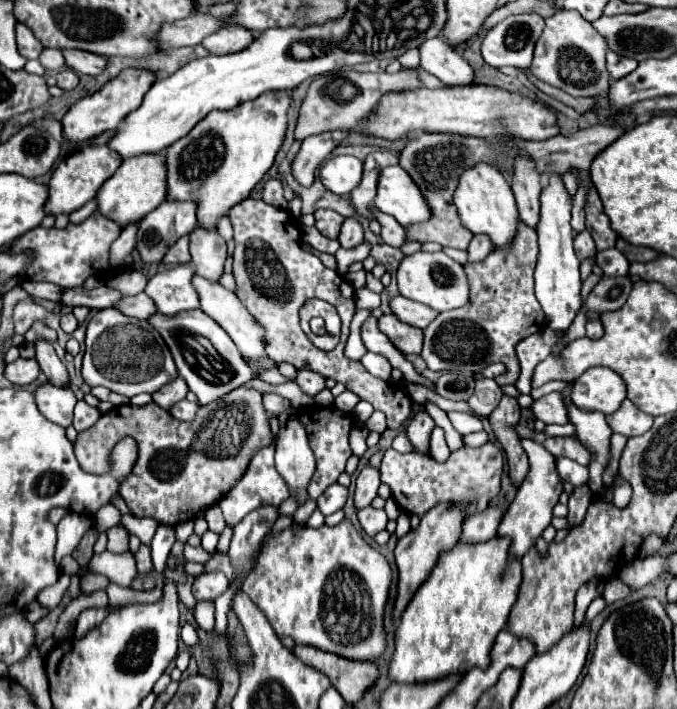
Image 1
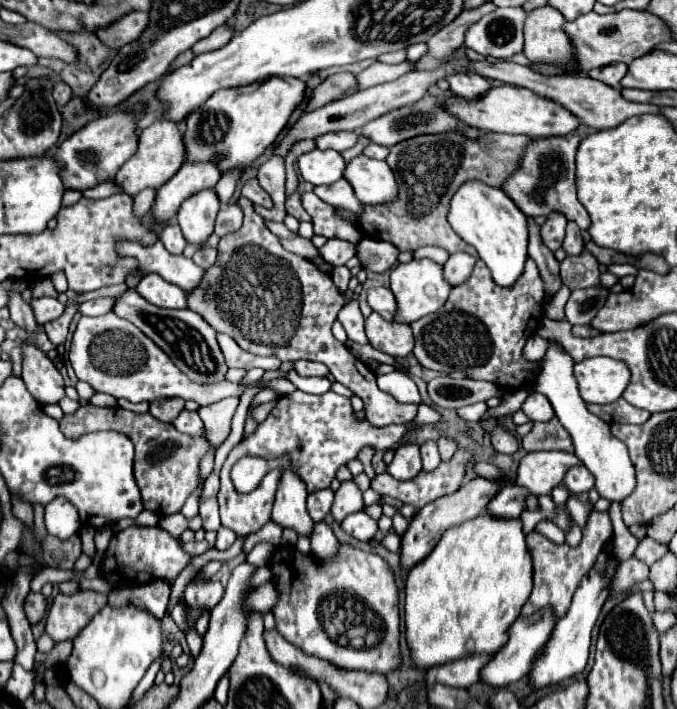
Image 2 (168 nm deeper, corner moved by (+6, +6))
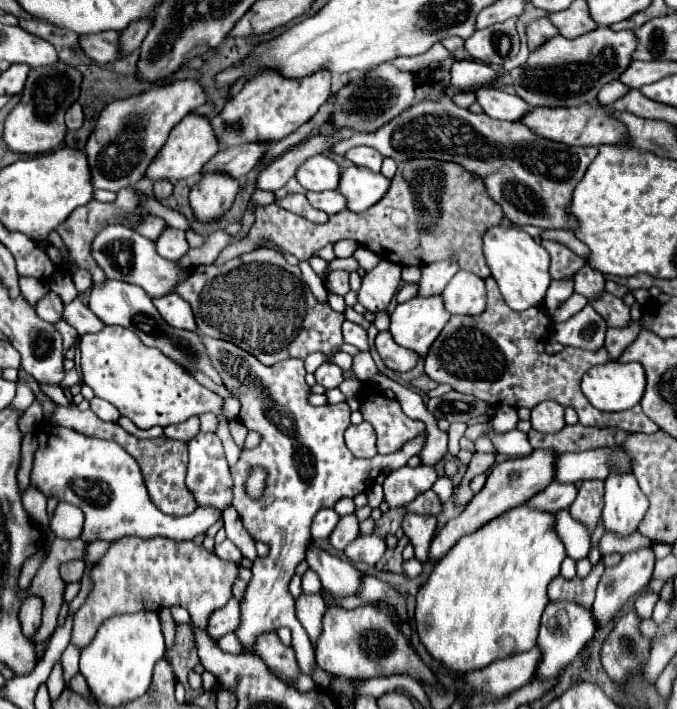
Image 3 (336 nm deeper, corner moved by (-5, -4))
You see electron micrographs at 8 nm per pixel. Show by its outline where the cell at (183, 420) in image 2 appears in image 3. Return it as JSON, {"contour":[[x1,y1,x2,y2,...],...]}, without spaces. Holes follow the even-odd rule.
{"contour":[[199,433,189,443,189,467,187,467,187,489,191,491,197,507,215,507,217,511,225,511,233,501,231,491,231,473,223,453,221,439,215,433]]}

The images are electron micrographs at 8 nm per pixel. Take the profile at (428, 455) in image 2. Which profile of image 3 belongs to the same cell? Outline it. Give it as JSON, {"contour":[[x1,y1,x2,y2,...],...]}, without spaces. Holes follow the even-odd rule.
{"contour":[[439,477,431,489,439,495,441,503,447,503,447,499,453,495,453,485,451,485,449,477]]}

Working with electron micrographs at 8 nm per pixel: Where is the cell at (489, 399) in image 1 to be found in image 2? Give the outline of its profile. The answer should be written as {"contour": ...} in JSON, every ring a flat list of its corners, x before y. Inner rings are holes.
{"contour":[[482,401,482,403,474,403,474,405,470,405,470,407,464,407,464,409,460,409,458,413,460,413,466,421,480,421,480,417,486,413,486,409,488,409,488,405,486,405,486,401]]}

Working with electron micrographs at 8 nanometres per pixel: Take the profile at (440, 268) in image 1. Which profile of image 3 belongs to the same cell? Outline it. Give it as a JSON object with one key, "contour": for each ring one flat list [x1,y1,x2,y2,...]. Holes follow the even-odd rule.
{"contour":[[439,295,413,297,401,303,391,313,391,335,395,343,415,351,419,357,427,357,431,343,439,337,441,329,449,321,449,313,443,307]]}

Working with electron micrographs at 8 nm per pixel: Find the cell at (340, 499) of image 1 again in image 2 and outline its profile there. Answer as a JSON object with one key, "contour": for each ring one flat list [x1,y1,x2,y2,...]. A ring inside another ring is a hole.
{"contour":[[328,487,328,489,322,489,322,491,316,491,316,493,310,493,308,495,308,513,314,521,322,521,330,507,332,507,332,501,334,501,334,491]]}

